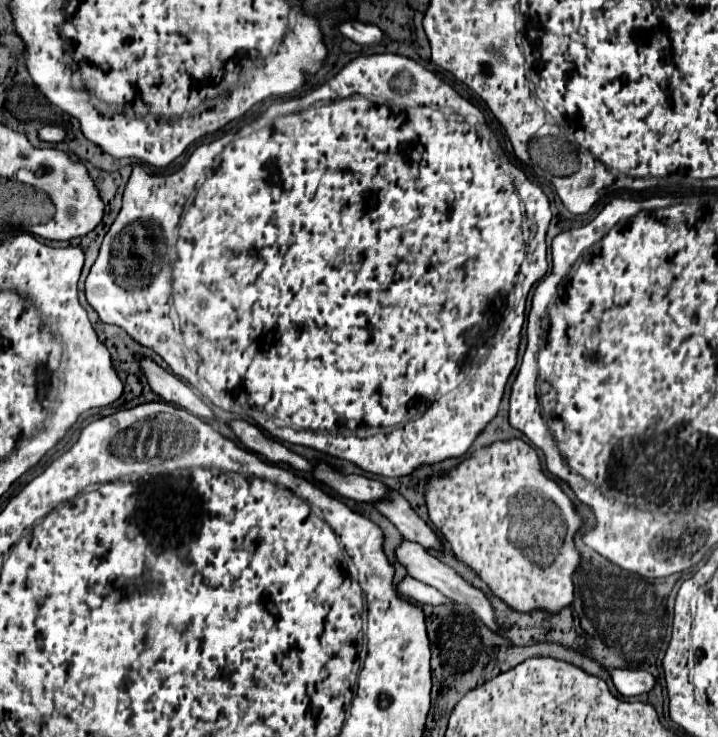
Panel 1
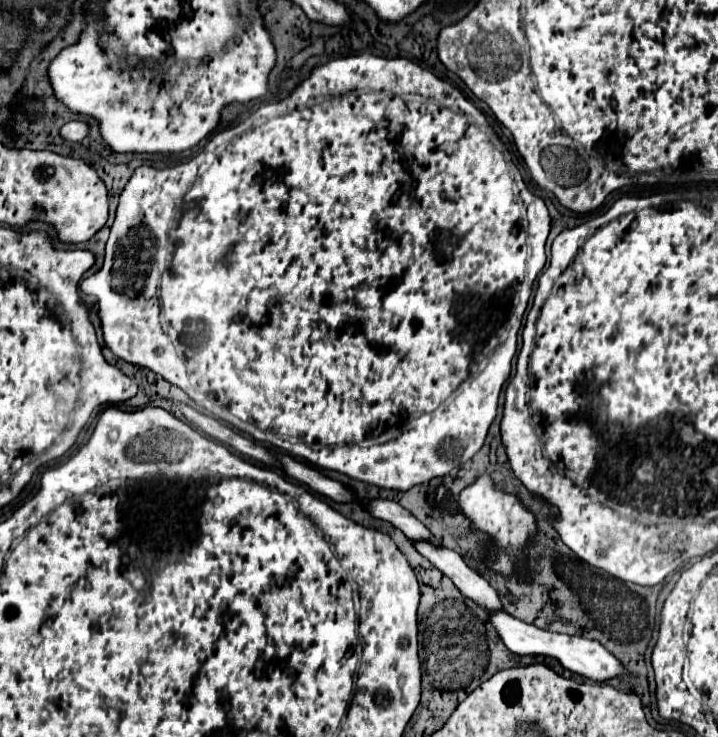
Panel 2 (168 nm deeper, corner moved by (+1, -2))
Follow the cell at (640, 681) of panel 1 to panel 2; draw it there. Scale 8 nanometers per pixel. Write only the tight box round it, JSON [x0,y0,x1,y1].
[490,611,626,681]

